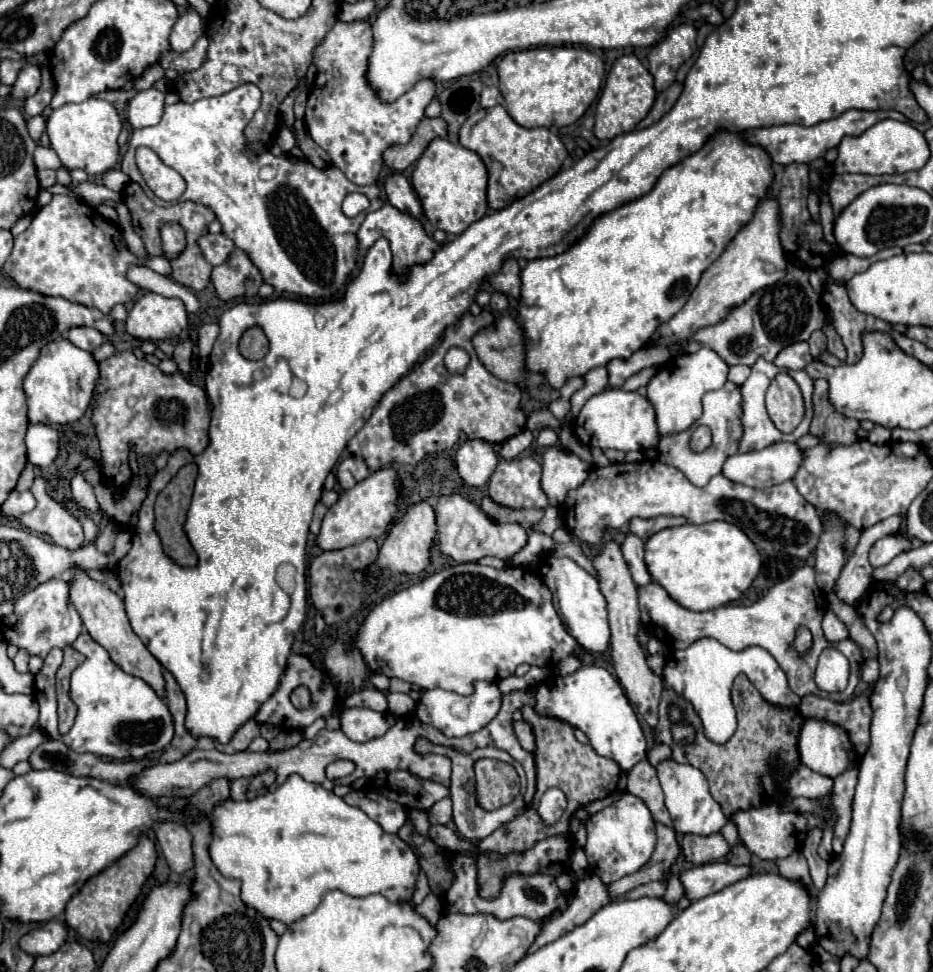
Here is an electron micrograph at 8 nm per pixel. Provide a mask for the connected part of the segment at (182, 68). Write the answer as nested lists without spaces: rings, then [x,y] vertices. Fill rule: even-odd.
[[[202,36],[194,44],[194,48],[188,50],[188,52],[176,54],[176,52],[168,50],[160,58],[160,64],[162,64],[162,68],[172,68],[172,70],[178,70],[178,72],[192,72],[192,70],[198,70],[204,64],[206,54],[208,54],[208,38]]]

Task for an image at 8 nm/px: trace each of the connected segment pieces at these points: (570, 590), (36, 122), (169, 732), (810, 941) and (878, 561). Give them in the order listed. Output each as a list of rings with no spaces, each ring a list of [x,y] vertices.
[[[546,554],[546,560],[540,564],[540,576],[553,594],[553,601],[562,622],[568,624],[578,644],[592,654],[604,652],[610,642],[610,628],[606,618],[606,600],[598,588],[598,580],[584,568],[580,568],[572,558],[556,558],[552,554]]]
[[[34,116],[30,120],[26,120],[26,128],[28,128],[28,134],[34,138],[34,140],[40,140],[44,130],[46,130],[46,122],[42,116]]]
[[[86,630],[72,646],[84,654],[84,662],[72,672],[70,678],[70,698],[78,706],[76,722],[68,734],[58,732],[58,694],[54,676],[63,662],[64,652],[62,655],[58,648],[53,648],[44,660],[42,670],[36,674],[34,698],[40,706],[38,726],[50,738],[68,744],[74,752],[90,752],[112,760],[142,760],[146,754],[162,752],[174,736],[174,724],[166,702],[158,698],[144,680],[120,670],[110,660],[108,652],[98,642],[94,642]]]
[[[812,926],[810,928],[806,928],[804,932],[800,932],[798,934],[798,938],[796,938],[796,944],[800,944],[802,948],[812,948],[814,944],[816,944],[816,936],[814,936],[814,930],[812,930]]]
[[[888,534],[884,538],[880,538],[872,550],[870,550],[870,564],[874,568],[888,564],[892,558],[896,558],[902,552],[908,552],[912,548],[910,540],[902,534]]]

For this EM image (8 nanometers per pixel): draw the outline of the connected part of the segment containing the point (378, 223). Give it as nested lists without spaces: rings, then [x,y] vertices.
[[[384,204],[380,210],[376,212],[368,212],[360,230],[358,230],[358,242],[360,242],[360,252],[368,250],[380,236],[386,236],[390,240],[390,248],[392,248],[392,254],[394,254],[394,272],[396,274],[404,274],[410,266],[414,264],[422,264],[422,262],[428,262],[434,254],[434,250],[441,248],[443,243],[437,243],[426,234],[422,222],[418,218],[412,218],[410,214],[406,212],[400,212],[398,208],[394,208],[392,204]]]

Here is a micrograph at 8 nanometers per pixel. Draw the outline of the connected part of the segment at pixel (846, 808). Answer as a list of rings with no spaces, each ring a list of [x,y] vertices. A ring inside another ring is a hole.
[[[850,768],[844,774],[834,778],[834,790],[832,790],[832,810],[836,814],[836,824],[834,824],[834,854],[840,854],[844,848],[844,840],[850,832],[850,820],[852,820],[852,798],[854,798],[854,788],[858,780],[858,770]]]

